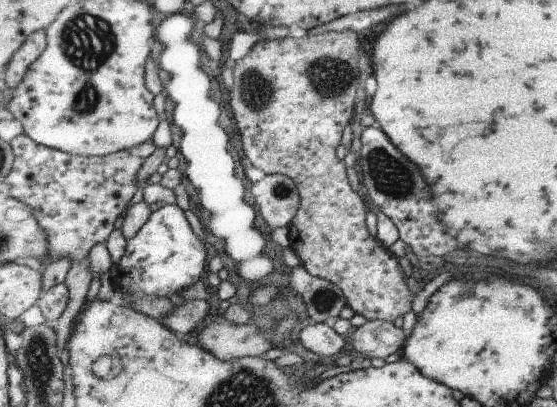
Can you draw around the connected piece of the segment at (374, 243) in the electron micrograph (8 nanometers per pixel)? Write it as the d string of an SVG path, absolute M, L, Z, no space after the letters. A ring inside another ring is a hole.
M348 30L343 32L329 31L313 36L304 36L302 38L282 38L277 40L263 40L258 42L248 54L241 60L236 61L232 65L233 84L230 87L232 90L232 109L236 113L238 119L239 133L241 134L242 149L244 151L246 162L251 163L255 167L261 169L266 174L284 174L291 177L298 185L301 191L301 208L296 214L294 221L290 225L288 237L290 239L290 248L296 253L297 257L302 261L305 268L313 275L325 280L330 280L335 283L346 296L348 305L355 311L365 317L366 320L386 320L396 321L400 315L406 315L412 307L412 291L406 283L404 271L398 263L398 257L394 256L388 248L382 243L377 236L372 237L368 227L366 227L366 217L368 217L368 210L366 209L366 202L364 198L360 197L357 191L354 191L348 183L348 171L346 165L340 161L338 157L338 149L342 145L342 137L344 137L344 129L348 127L348 123L352 121L354 115L354 105L357 101L358 87L358 73L354 73L350 69L358 67L358 59L360 59L360 39L355 31Z

